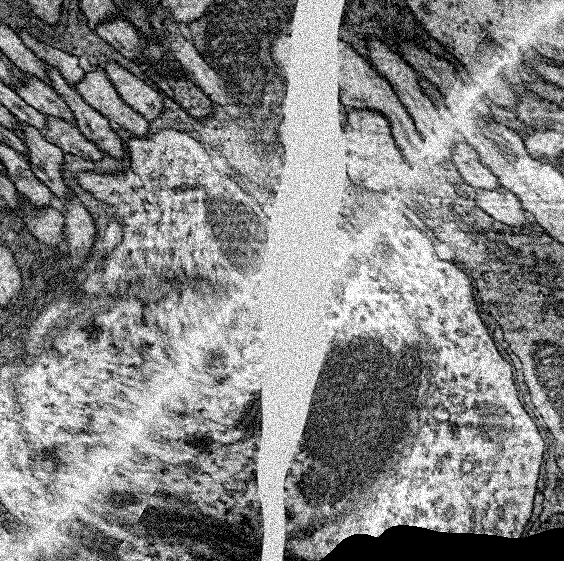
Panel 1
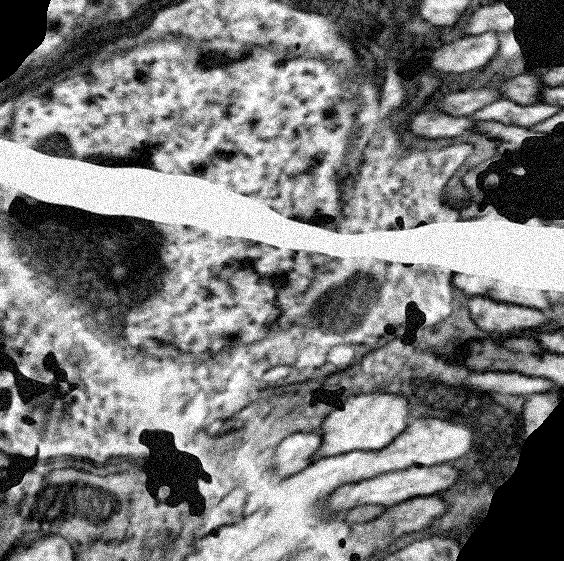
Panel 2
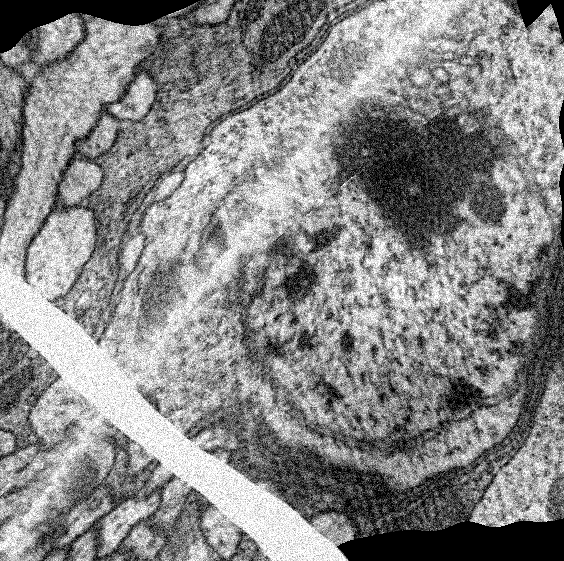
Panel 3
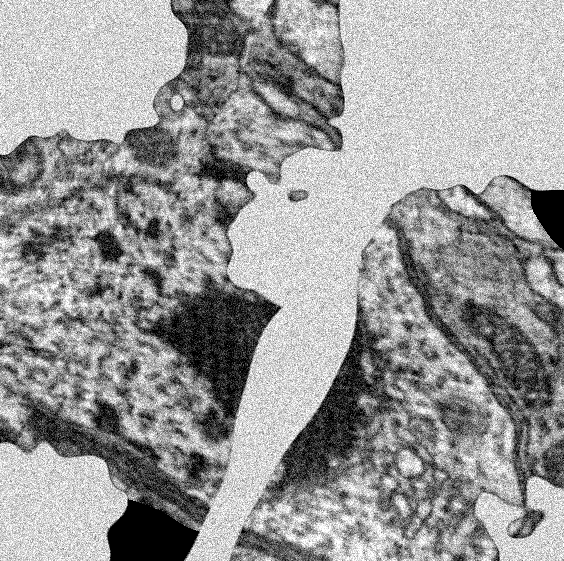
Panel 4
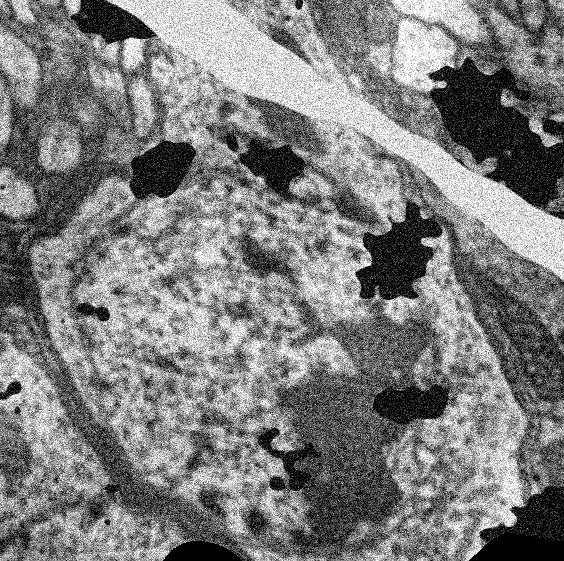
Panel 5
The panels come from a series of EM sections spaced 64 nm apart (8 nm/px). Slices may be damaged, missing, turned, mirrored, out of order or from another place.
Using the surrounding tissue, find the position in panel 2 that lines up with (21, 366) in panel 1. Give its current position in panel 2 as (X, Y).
(332, 78)

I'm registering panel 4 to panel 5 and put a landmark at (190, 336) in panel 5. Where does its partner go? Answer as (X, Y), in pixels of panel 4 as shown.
(50, 321)

